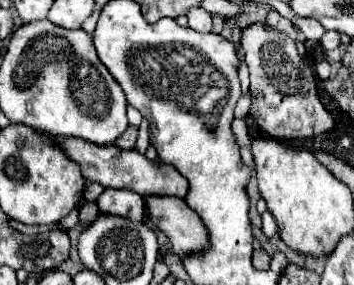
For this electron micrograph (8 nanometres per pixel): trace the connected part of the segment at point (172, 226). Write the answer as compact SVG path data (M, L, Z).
M146 195L146 217L172 243L178 257L208 247L208 231L184 199L168 195Z

